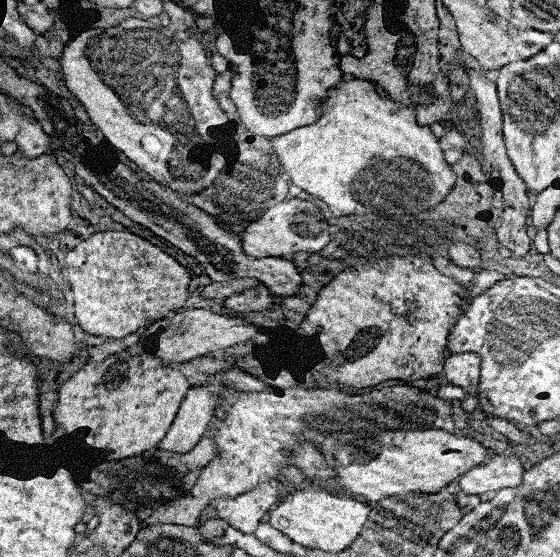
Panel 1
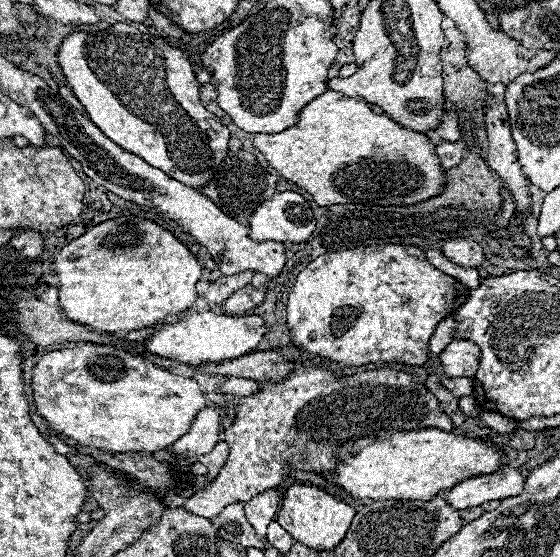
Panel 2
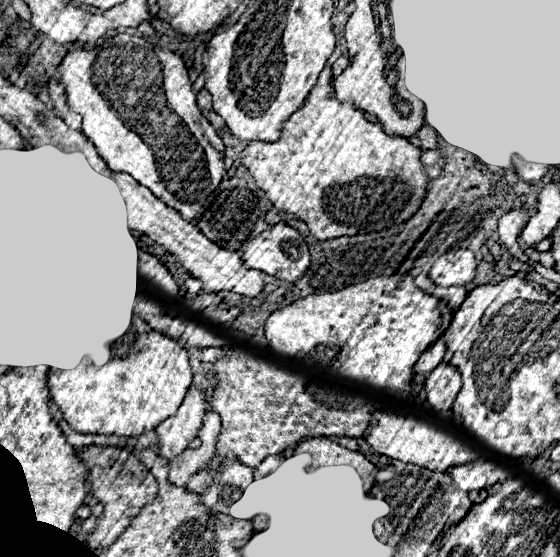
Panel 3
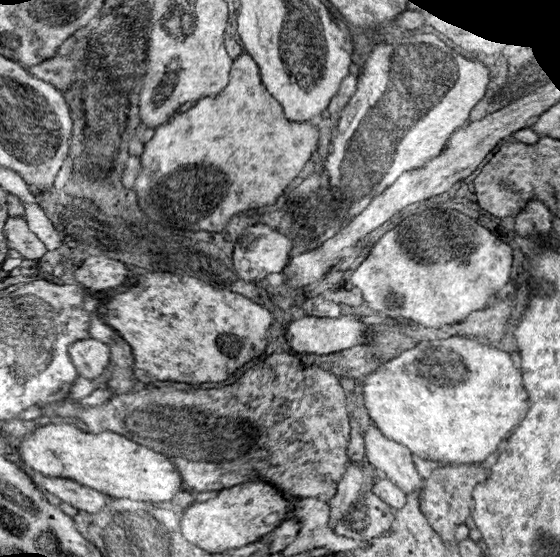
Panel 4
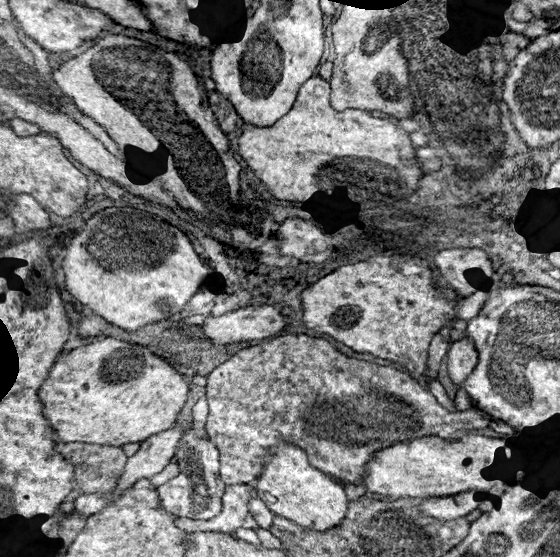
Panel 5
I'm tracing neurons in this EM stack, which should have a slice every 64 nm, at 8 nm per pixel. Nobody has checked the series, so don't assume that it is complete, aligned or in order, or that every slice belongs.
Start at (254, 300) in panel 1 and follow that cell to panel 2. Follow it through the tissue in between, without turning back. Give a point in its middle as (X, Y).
(246, 299)

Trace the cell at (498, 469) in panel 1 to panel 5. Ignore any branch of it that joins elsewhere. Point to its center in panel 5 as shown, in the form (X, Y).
(444, 509)

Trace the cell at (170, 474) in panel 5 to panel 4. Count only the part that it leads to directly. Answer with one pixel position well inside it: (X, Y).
(385, 489)

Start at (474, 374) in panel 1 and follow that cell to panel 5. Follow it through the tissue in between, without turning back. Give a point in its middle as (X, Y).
(463, 356)

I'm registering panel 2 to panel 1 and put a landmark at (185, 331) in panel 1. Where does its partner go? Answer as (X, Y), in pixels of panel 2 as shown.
(195, 339)

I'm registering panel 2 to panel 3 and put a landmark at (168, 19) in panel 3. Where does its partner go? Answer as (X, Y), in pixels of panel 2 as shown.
(167, 17)

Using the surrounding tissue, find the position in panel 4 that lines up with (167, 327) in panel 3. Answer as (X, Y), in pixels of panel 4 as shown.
(384, 354)

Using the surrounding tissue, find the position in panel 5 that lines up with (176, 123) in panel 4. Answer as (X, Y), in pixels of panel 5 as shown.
(379, 123)

